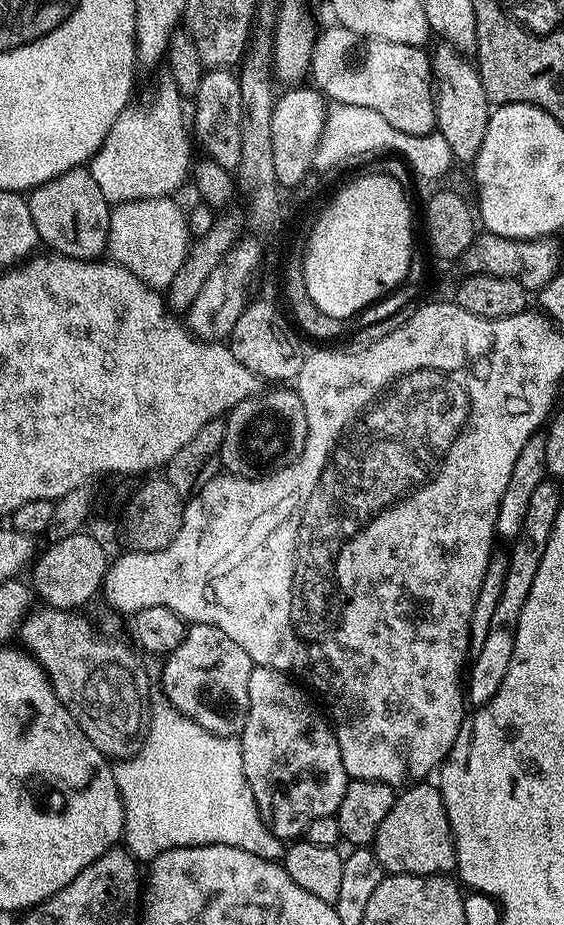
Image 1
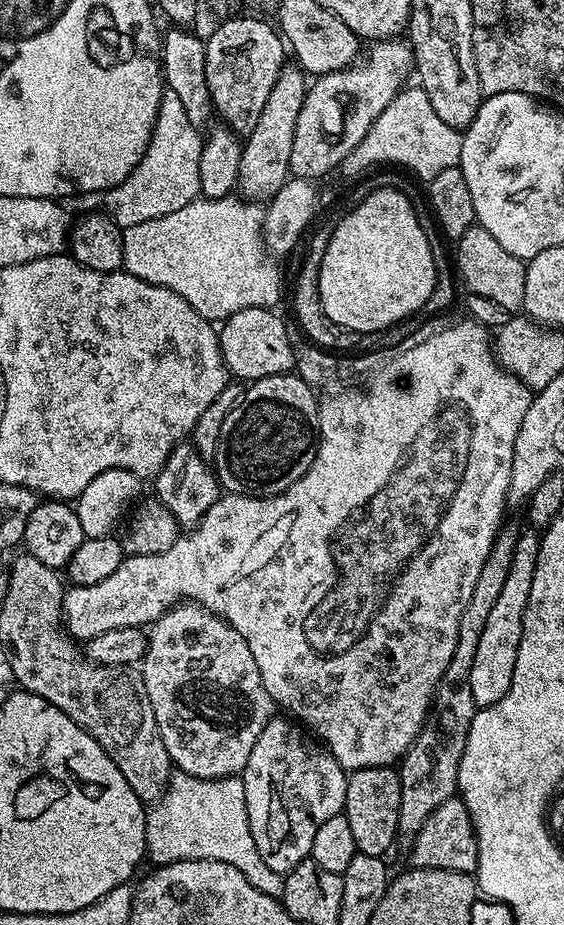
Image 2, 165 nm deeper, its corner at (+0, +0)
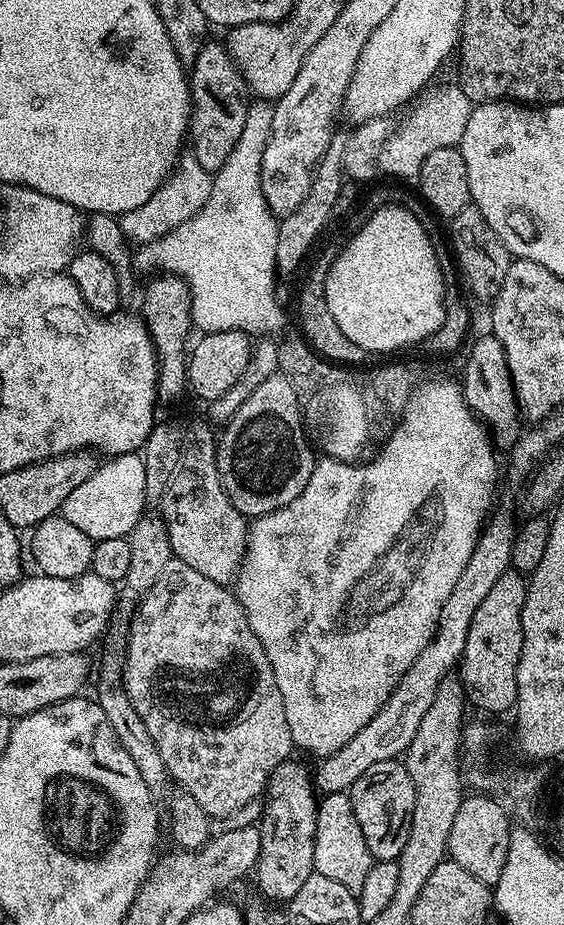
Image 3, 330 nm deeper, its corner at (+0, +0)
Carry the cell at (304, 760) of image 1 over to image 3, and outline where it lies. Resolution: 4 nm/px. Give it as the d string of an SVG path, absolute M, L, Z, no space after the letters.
M285 762L277 766L268 780L266 801L258 821L260 829L260 857L254 869L256 884L268 900L287 902L302 890L306 878L314 871L314 834L316 833L316 805L318 792L309 769L300 764Z

